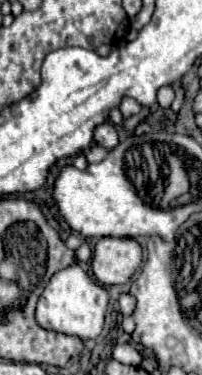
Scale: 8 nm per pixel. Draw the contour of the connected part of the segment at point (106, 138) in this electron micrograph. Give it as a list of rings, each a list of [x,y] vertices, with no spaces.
[[[103,122],[95,128],[93,132],[93,138],[97,144],[105,146],[107,150],[113,150],[117,144],[119,144],[119,138],[117,138],[117,128],[111,124],[111,122]]]

